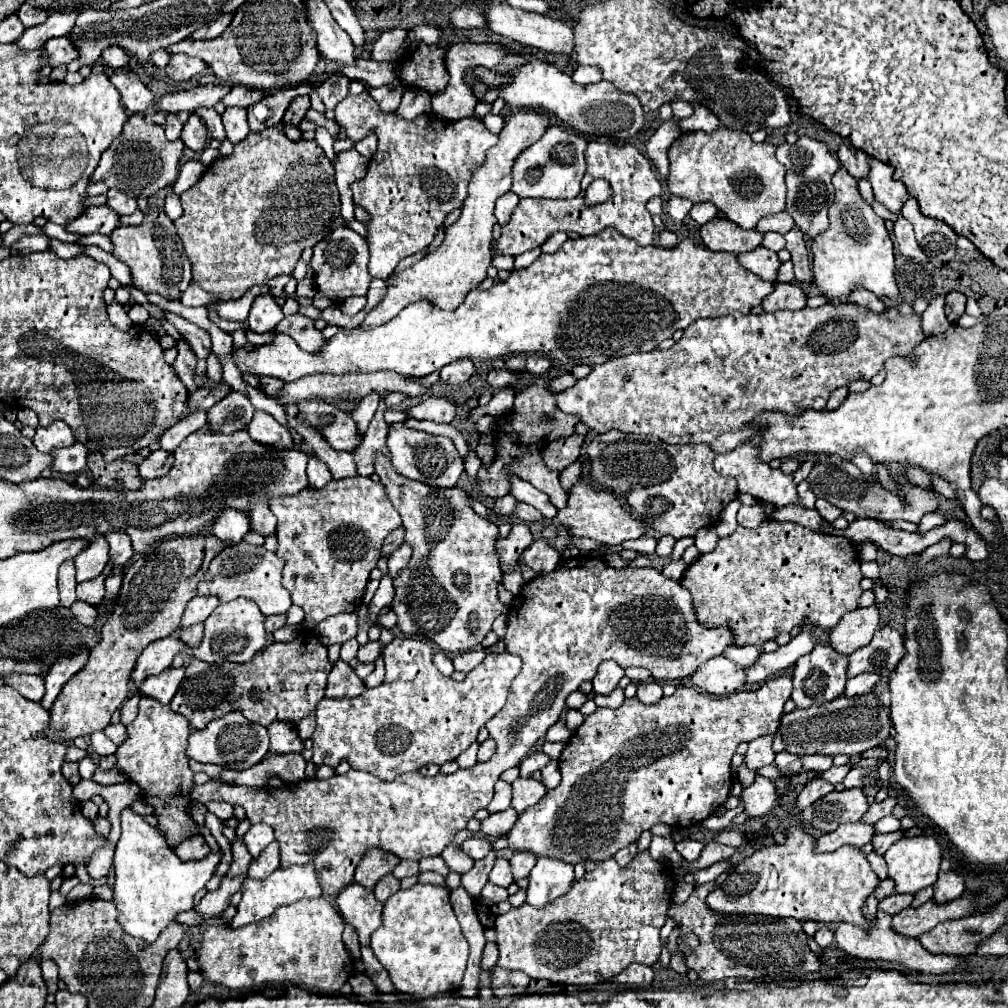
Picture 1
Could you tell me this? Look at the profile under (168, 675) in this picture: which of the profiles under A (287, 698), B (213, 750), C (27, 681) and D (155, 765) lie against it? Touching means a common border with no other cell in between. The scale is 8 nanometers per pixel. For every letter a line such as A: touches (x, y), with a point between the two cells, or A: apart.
A: touches (179, 685)
B: apart
C: apart
D: touches (155, 699)

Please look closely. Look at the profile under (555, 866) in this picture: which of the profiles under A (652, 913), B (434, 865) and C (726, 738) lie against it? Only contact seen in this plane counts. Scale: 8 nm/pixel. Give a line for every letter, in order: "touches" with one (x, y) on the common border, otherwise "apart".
A: touches (552, 901)
B: apart
C: touches (556, 858)

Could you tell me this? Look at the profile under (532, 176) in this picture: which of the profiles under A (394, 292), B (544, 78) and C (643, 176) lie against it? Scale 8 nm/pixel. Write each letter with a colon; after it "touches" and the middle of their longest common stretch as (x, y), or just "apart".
A: touches (520, 153)
B: touches (571, 128)
C: touches (565, 198)

